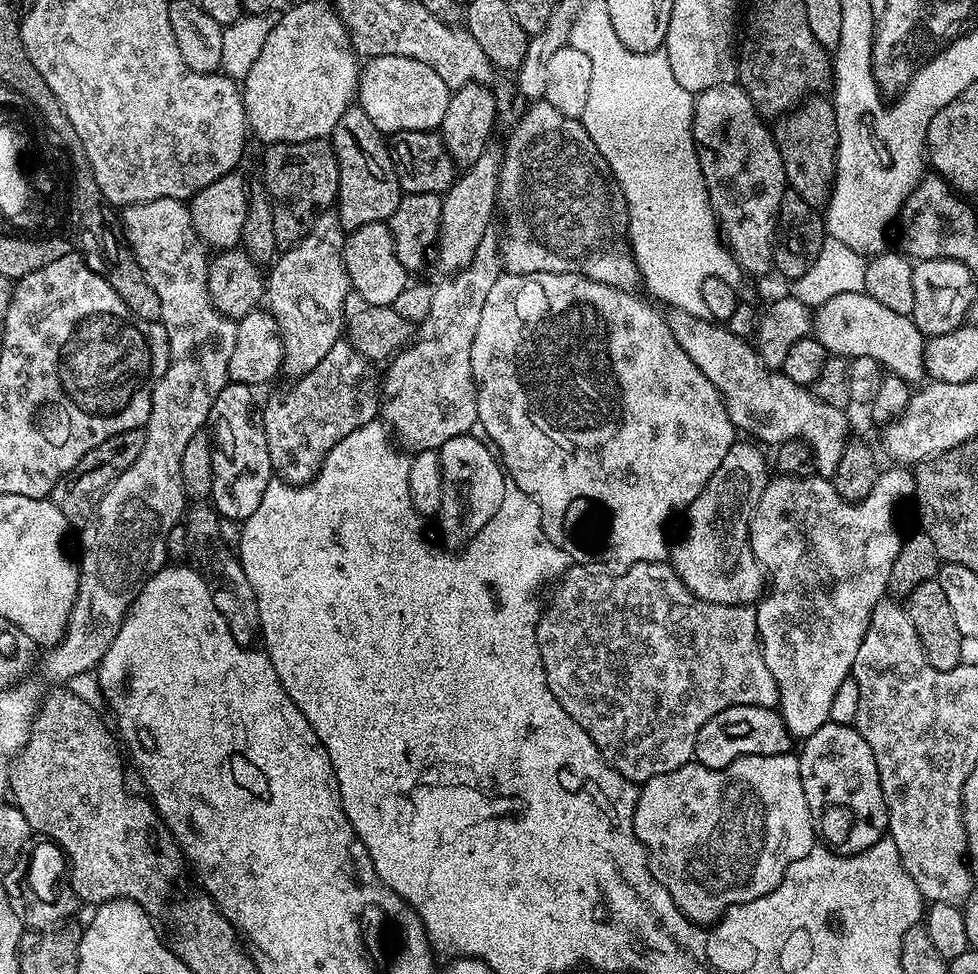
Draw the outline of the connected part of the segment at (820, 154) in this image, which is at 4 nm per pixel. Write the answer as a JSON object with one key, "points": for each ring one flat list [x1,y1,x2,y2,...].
{"points":[[820,94,809,95,774,124,776,145,782,154,788,188,817,210,823,209,832,196,836,179,836,148,840,145,836,108,831,99,824,97,823,100,822,97]]}

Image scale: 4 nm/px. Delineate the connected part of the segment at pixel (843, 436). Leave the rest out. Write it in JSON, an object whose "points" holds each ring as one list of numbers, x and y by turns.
{"points":[[679,310,669,311,666,319,674,338,686,354,690,354,694,366,706,374,708,381,724,397,732,423,741,433,755,438,764,446,779,446,787,440,802,439,813,452,815,471,823,477,835,477,844,446,850,440,849,413,845,409,829,406,805,385,790,382,783,371,767,368,760,361,755,347,745,337,734,335,727,326]]}

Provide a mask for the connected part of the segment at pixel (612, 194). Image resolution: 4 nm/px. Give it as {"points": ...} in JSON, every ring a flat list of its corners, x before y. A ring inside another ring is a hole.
{"points":[[532,102,527,105,528,112,520,116,520,121,512,128,508,136,508,152,503,153,500,162,500,181,496,194,498,197,498,208,504,211,504,244,499,245,502,264,508,272,579,272,581,275,589,276,592,280,601,281,603,284,614,285,616,288,635,289,641,283,640,272,636,269,636,260,632,257,632,250,628,243,626,229,628,227,628,203,624,201,624,192,616,183,616,177,606,158,594,146,588,131,584,129,583,123,575,116,562,114,562,110,554,110,547,102]]}

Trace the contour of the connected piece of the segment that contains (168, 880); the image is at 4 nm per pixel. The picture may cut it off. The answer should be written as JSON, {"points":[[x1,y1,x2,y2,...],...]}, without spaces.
{"points":[[67,687,53,688,56,689,49,696,47,693,41,699,28,741,15,753,12,761,8,786,14,807,22,810,32,829,40,831,41,828,45,837,55,840,63,848,70,865,70,880,72,876,70,891,77,901,84,903,85,900,91,906,99,906,113,898,127,898,146,909,155,910,164,896,171,894,180,871,186,868,180,848,168,833,151,799,135,796,128,789,117,737,110,728,108,733,100,712]]}

